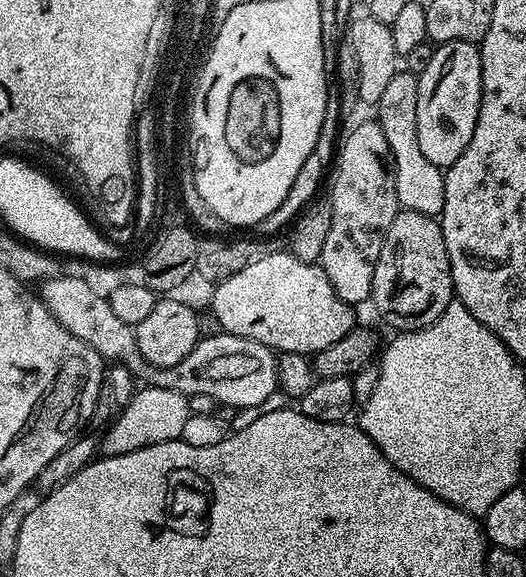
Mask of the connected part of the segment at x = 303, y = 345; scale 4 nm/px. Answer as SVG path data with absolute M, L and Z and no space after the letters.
M291 251L266 255L243 267L236 275L217 284L211 291L212 305L210 312L218 315L218 323L222 323L225 333L233 333L239 337L249 337L263 345L269 345L280 353L302 353L314 355L330 343L338 343L357 324L353 306L347 305L334 291L326 271L318 263L311 265L298 259Z

